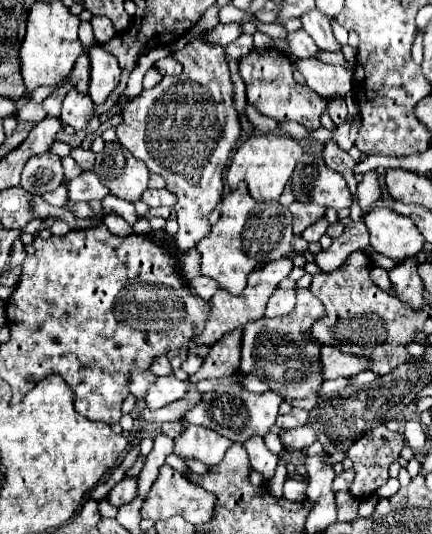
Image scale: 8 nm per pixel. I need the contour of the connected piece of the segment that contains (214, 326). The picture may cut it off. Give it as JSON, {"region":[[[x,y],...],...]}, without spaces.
{"region":[[[281,257],[281,259],[275,259],[275,261],[263,263],[263,267],[255,267],[253,275],[249,275],[247,287],[245,287],[245,291],[241,295],[229,295],[229,291],[219,289],[211,297],[211,315],[207,319],[207,325],[193,341],[203,343],[203,345],[213,345],[217,339],[221,339],[221,335],[225,335],[225,333],[229,333],[229,331],[233,331],[237,327],[243,327],[249,321],[261,319],[271,293],[277,289],[279,281],[291,273],[291,269],[293,269],[293,263],[289,263],[289,257]]]}

